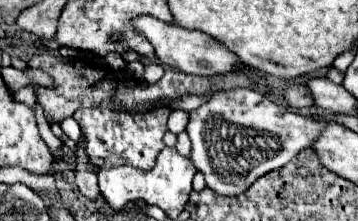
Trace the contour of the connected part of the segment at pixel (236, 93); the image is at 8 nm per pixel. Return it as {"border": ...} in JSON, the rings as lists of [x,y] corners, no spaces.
{"border":[[[252,88],[214,90],[198,110],[190,112],[188,136],[192,140],[190,160],[204,174],[206,188],[222,196],[244,194],[260,176],[286,166],[300,150],[324,130],[326,120],[312,120],[292,112],[282,112],[264,94]]]}

